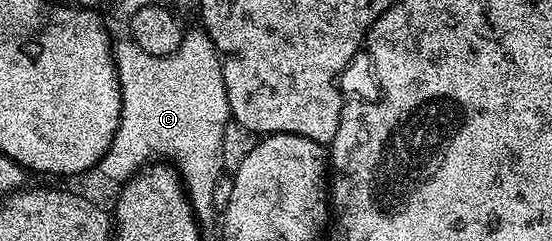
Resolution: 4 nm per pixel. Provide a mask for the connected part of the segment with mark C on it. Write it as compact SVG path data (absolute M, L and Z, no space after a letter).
M203 29L191 31L185 30L184 40L178 45L178 49L173 55L148 55L139 45L131 41L125 43L117 42L114 47L114 58L116 61L116 76L120 82L120 127L116 131L114 141L110 145L110 149L100 158L98 171L101 171L110 182L115 185L123 185L137 175L141 169L155 164L157 161L170 161L171 166L180 172L180 181L184 184L184 190L188 193L188 199L192 203L192 209L196 213L196 218L201 224L207 225L212 218L217 218L217 208L212 206L214 201L214 189L220 184L224 171L224 134L228 131L228 123L230 127L230 105L226 97L226 81L224 80L224 65L220 57L220 52L216 46L212 44L212 38L208 32Z

